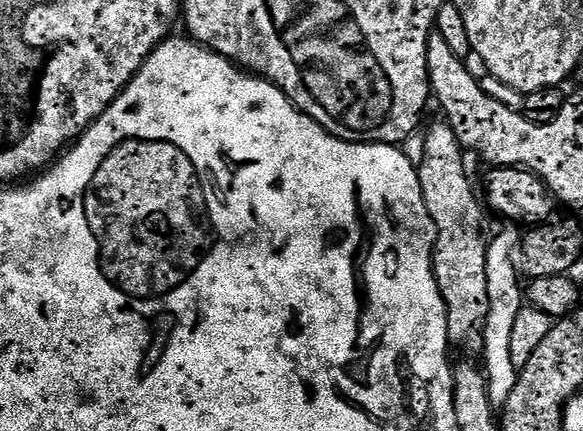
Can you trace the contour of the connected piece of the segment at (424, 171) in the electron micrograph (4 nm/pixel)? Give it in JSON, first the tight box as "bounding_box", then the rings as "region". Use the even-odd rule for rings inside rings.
{"bounding_box":[418,121,490,356],"region":[[[439,121],[428,131],[423,131],[425,154],[418,165],[422,196],[434,231],[432,271],[438,292],[442,292],[442,300],[446,304],[449,343],[453,347],[461,346],[468,353],[465,355],[476,356],[484,349],[484,321],[490,312],[490,296],[486,296],[486,252],[489,243],[486,234],[484,238],[486,210],[481,199],[479,202],[472,191],[472,182],[464,167],[464,147],[447,121]]]}

